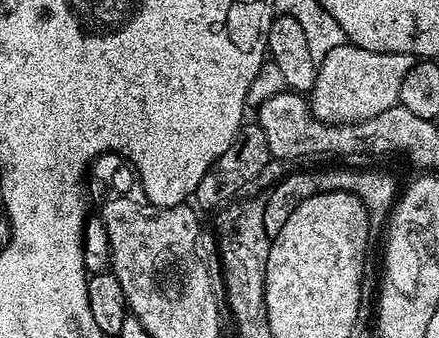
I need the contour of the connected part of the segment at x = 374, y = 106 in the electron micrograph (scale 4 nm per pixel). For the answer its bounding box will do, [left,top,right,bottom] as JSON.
[307,42,414,124]

